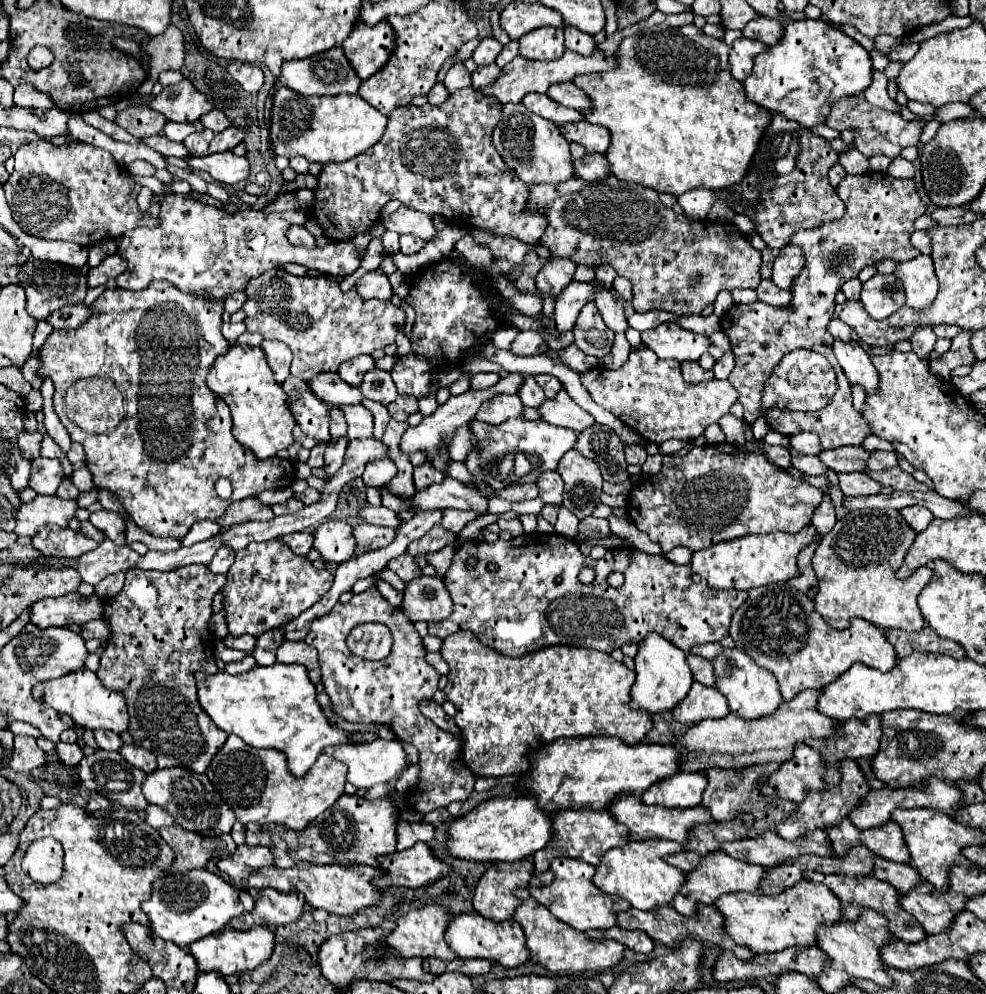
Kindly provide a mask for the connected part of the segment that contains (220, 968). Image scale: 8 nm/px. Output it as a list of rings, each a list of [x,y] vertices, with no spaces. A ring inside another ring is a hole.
[[[226,926],[218,934],[208,934],[206,938],[192,942],[188,948],[190,948],[190,954],[194,956],[200,972],[220,972],[222,976],[230,976],[230,974],[238,976],[246,970],[260,966],[272,954],[274,934],[264,926],[254,926],[246,932],[240,932],[240,930]]]

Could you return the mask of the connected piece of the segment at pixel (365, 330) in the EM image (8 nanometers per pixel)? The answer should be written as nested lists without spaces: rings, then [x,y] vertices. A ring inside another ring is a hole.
[[[272,270],[272,274],[264,274],[264,278],[252,278],[244,292],[248,294],[248,302],[242,310],[248,316],[248,330],[260,332],[266,340],[280,340],[292,348],[292,376],[300,380],[314,378],[324,370],[338,370],[346,360],[372,354],[392,344],[398,326],[406,322],[406,314],[392,302],[364,300],[354,288],[342,292],[340,286],[326,276],[298,278],[284,270]]]

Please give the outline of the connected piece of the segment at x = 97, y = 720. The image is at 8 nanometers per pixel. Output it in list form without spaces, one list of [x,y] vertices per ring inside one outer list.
[[[80,668],[76,672],[60,676],[56,680],[38,682],[32,688],[32,694],[38,702],[48,704],[62,714],[68,714],[74,722],[86,726],[88,730],[104,728],[104,730],[112,730],[118,734],[128,730],[128,712],[124,706],[124,698],[120,698],[120,694],[116,694],[114,690],[104,688],[102,682],[98,680],[98,676],[88,668]]]

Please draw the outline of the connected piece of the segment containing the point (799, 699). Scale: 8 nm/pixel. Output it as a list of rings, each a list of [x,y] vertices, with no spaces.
[[[804,690],[796,694],[790,702],[782,702],[774,714],[758,720],[744,720],[732,712],[720,720],[700,720],[674,742],[674,746],[684,748],[688,754],[688,758],[680,764],[680,770],[698,772],[712,766],[746,768],[764,762],[786,762],[788,758],[792,758],[792,746],[796,746],[796,742],[804,742],[808,736],[820,738],[836,734],[836,720],[830,720],[816,710],[818,698],[820,690]]]

